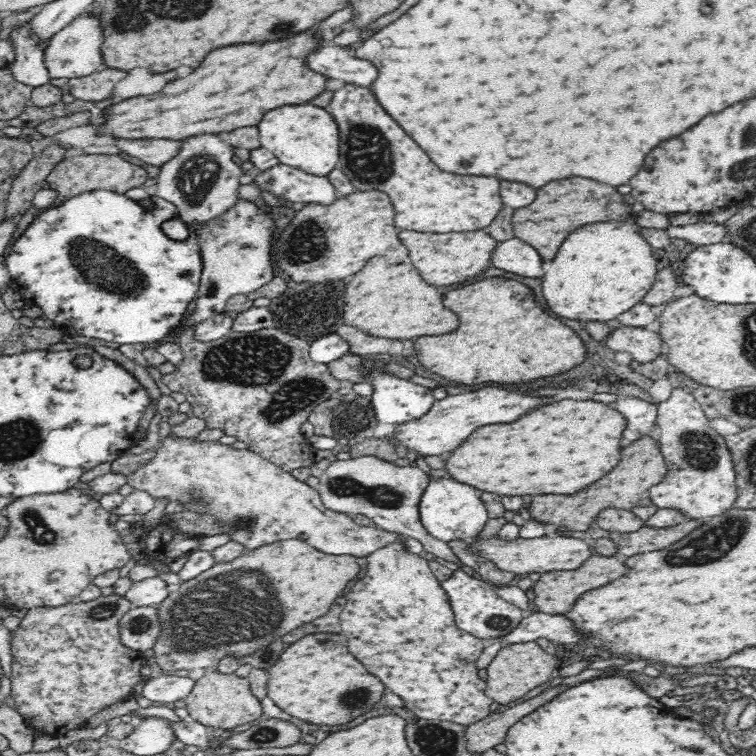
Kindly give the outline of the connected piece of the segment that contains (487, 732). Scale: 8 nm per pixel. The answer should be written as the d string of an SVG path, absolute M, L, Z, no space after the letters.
M559 684L546 689L539 695L523 701L513 707L494 711L486 718L466 727L466 751L481 755L487 750L494 749L498 744L505 742L508 731L523 716L534 712L544 706L548 701L554 700L561 692L564 692L569 684Z

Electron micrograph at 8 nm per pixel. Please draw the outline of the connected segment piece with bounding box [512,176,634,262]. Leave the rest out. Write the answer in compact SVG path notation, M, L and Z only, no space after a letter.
M564 178L546 184L538 190L536 200L514 211L512 226L516 232L516 238L524 241L538 251L542 262L554 260L560 244L566 240L570 232L584 224L604 221L628 221L634 219L631 210L631 201L609 184L600 184L596 180L584 180L584 178Z

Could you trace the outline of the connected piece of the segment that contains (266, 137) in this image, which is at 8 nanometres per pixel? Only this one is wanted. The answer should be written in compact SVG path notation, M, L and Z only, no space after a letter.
M309 102L284 105L267 112L257 127L261 147L276 155L278 162L322 177L327 177L337 167L340 131L333 116L324 108Z

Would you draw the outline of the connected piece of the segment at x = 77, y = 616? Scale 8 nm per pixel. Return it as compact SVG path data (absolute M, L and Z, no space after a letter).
M113 594L110 596L100 595L96 600L90 602L77 600L77 602L63 604L58 607L38 607L27 610L25 616L20 620L19 628L10 632L10 654L12 656L10 696L14 699L14 710L18 711L34 730L44 735L61 737L70 730L86 727L88 719L94 714L98 714L100 710L104 710L104 708L108 708L108 706L116 704L116 702L127 700L131 695L134 695L134 686L140 683L140 668L144 666L146 659L140 651L128 649L120 642L119 621L131 607L132 604L126 597Z

